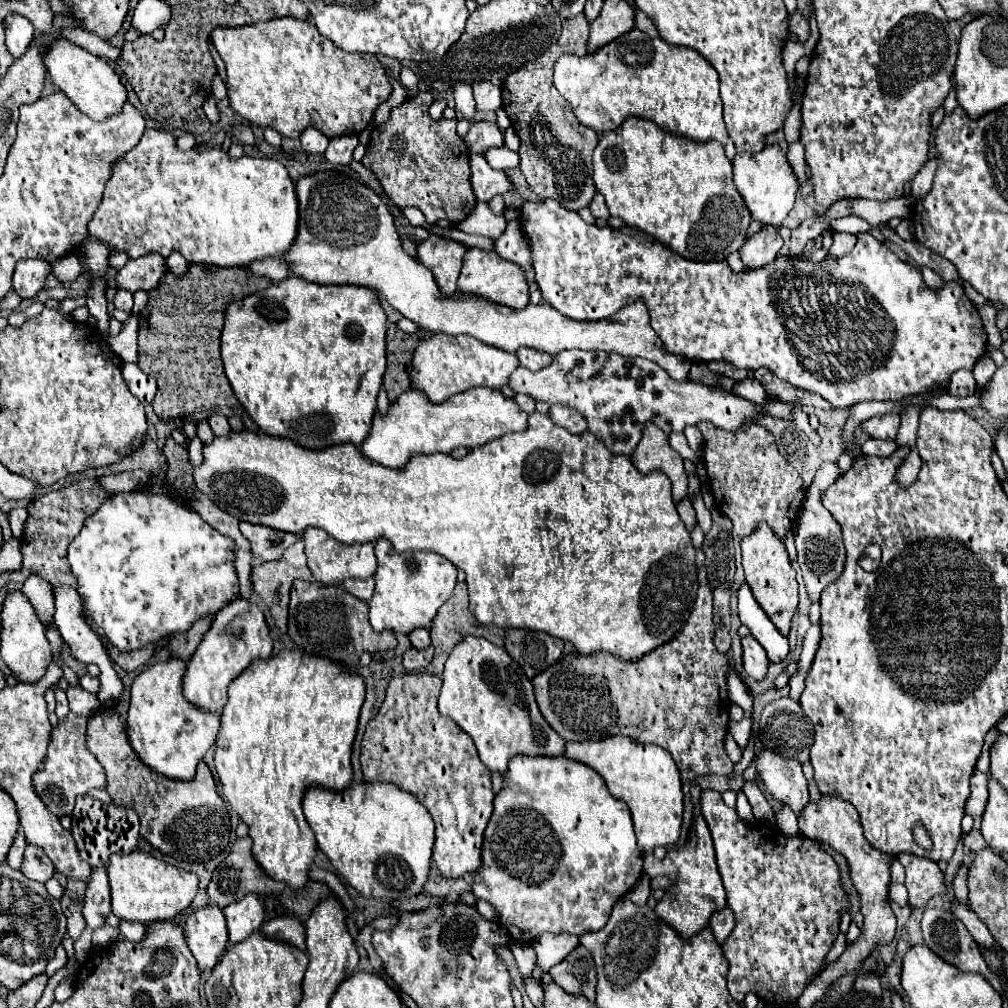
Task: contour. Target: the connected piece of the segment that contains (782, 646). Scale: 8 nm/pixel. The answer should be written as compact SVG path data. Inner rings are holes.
M747 583L737 589L737 613L741 625L749 627L751 635L763 645L771 663L781 663L789 653L787 637L777 631L771 619L763 613L759 603L755 601Z

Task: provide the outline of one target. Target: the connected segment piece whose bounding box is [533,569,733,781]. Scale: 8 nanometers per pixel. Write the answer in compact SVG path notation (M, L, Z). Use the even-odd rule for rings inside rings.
M699 569L699 591L683 631L675 635L663 647L651 651L635 663L623 663L613 655L567 655L533 677L535 699L545 721L565 741L599 741L611 735L627 735L639 743L653 743L671 753L679 767L681 781L693 781L699 775L715 773L729 775L733 761L727 757L723 739L729 723L729 695L727 695L727 655L719 653L713 645L713 593L707 581L707 573Z

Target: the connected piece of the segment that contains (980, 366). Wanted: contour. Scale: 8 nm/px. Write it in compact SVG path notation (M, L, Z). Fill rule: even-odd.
M983 355L983 359L979 359L979 363L977 363L975 369L973 369L973 375L975 375L975 379L977 379L977 385L983 387L983 385L993 377L995 369L997 369L997 365L993 363L993 359L987 357L987 355Z

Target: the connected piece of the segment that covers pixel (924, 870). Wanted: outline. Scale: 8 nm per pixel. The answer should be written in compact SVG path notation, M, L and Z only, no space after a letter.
M903 853L897 859L901 861L901 865L905 867L905 873L907 873L905 887L909 891L909 907L913 911L925 909L927 901L933 895L945 893L943 873L941 873L941 869L937 869L935 861L929 861L929 859L911 855L911 853Z

